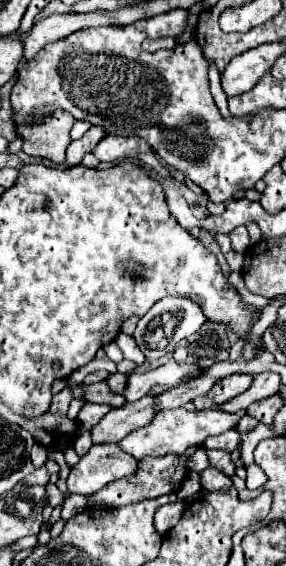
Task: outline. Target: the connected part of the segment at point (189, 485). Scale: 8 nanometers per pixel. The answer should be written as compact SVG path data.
M191 472L191 474L187 476L187 480L183 482L183 486L179 488L177 496L179 496L179 500L181 500L181 502L185 502L185 498L187 498L187 496L191 496L191 494L197 494L197 492L201 492L199 474L197 474L197 472Z

